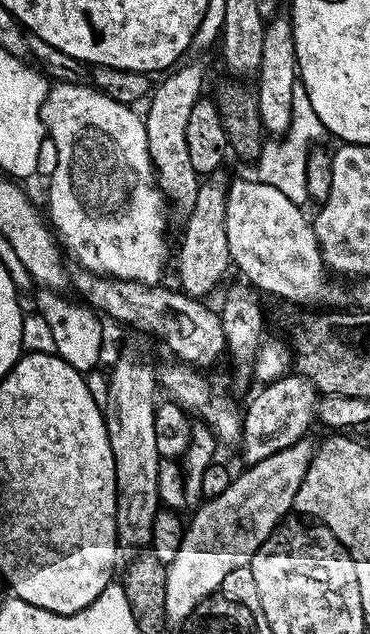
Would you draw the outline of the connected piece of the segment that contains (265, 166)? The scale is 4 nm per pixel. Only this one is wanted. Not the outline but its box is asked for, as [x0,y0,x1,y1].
[255,85,327,207]

